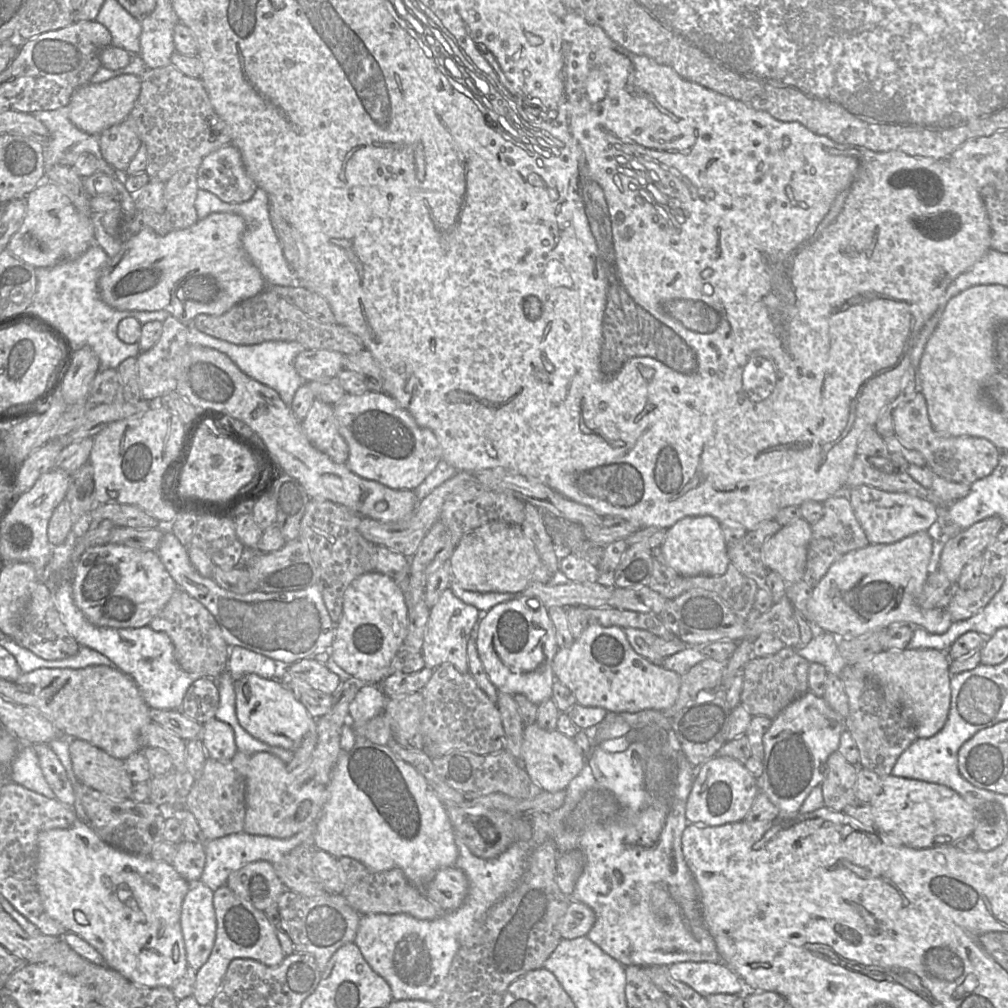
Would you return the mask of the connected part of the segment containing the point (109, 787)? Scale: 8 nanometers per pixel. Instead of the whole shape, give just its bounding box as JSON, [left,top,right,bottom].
[69,739,133,800]

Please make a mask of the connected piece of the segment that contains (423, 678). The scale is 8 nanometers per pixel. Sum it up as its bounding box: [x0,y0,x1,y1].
[379,666,433,698]

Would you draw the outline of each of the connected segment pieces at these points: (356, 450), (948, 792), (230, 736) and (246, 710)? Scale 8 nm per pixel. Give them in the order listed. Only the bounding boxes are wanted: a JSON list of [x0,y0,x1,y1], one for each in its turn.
[[333,392,442,490],[870,775,976,849],[199,718,238,761],[234,674,316,752]]

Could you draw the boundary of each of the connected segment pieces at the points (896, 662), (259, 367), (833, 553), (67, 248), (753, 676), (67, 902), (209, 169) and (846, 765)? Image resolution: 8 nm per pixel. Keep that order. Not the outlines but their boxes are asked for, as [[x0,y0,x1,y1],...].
[[854,648,951,738],[188,325,305,407],[802,492,870,586],[6,179,94,268],[741,646,810,718],[36,821,189,988],[197,144,257,204],[820,750,858,812]]

